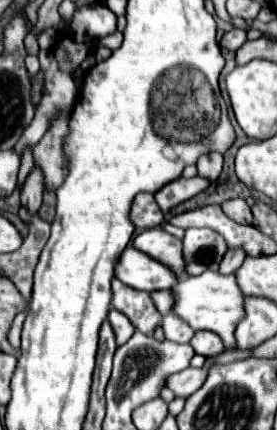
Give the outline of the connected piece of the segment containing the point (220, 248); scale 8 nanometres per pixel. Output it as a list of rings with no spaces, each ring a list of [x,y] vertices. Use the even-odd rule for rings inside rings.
[[[188,228],[184,236],[184,256],[190,276],[202,274],[206,270],[218,270],[228,246],[222,236],[214,230]]]

